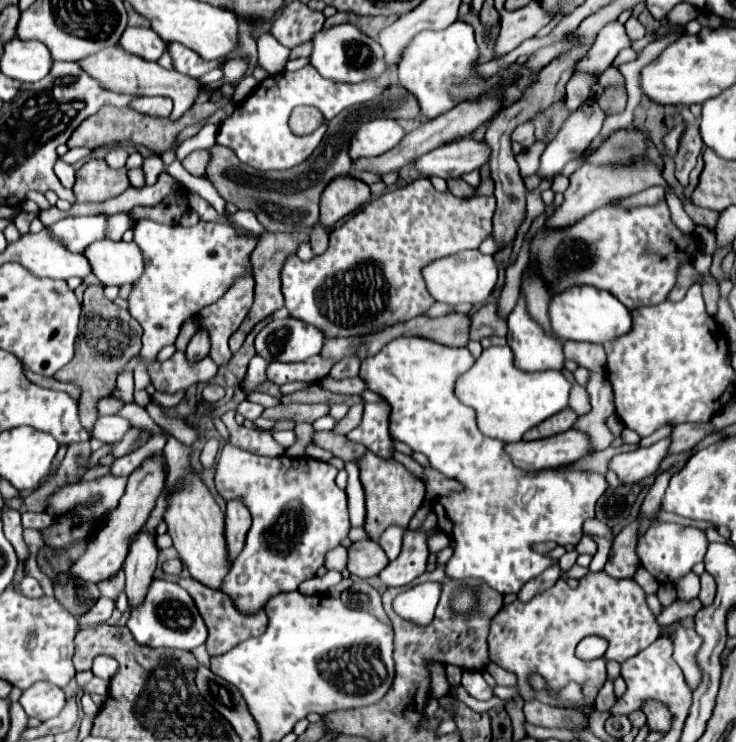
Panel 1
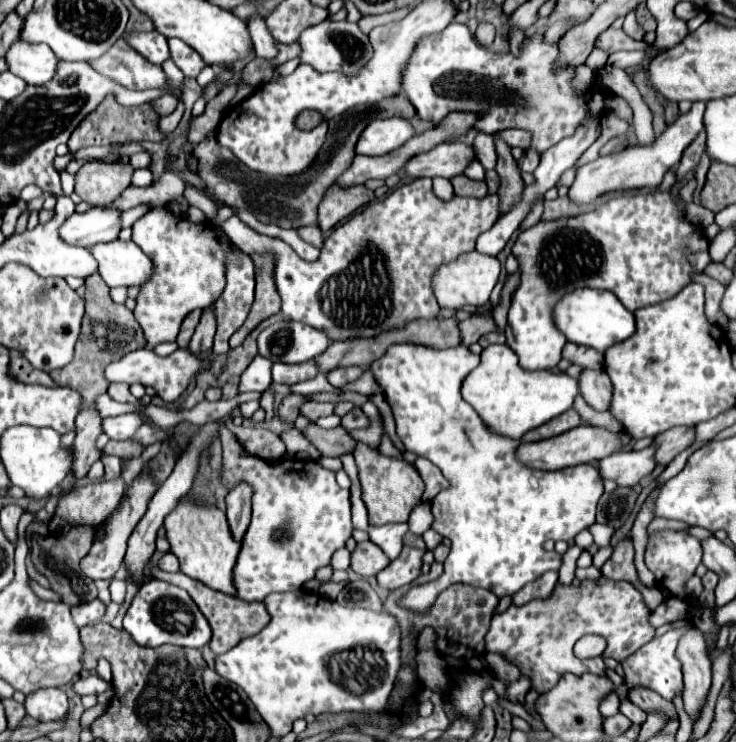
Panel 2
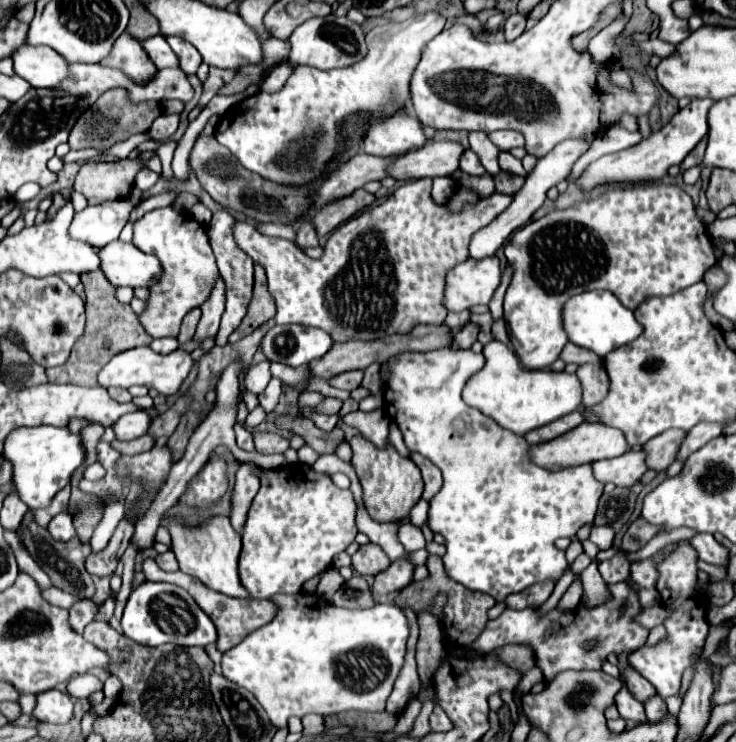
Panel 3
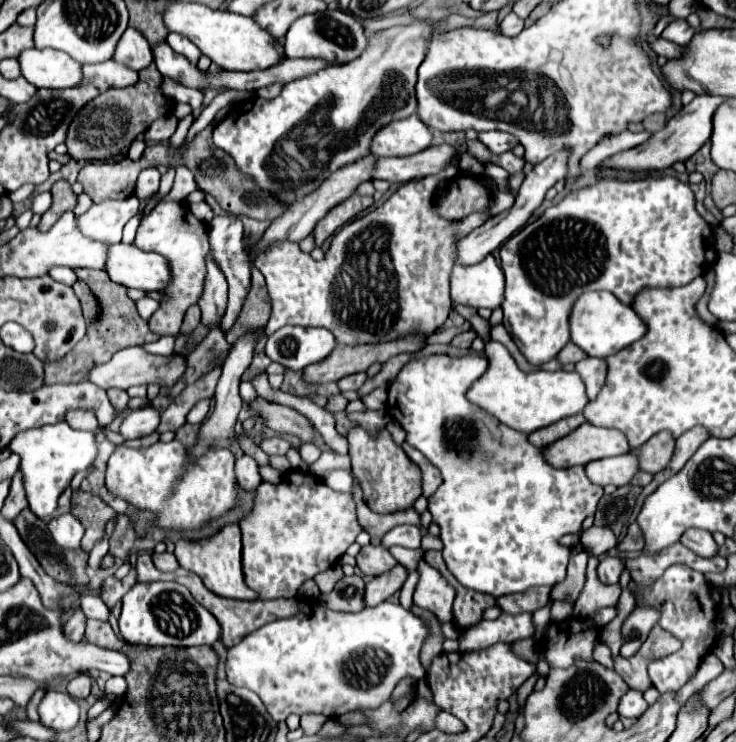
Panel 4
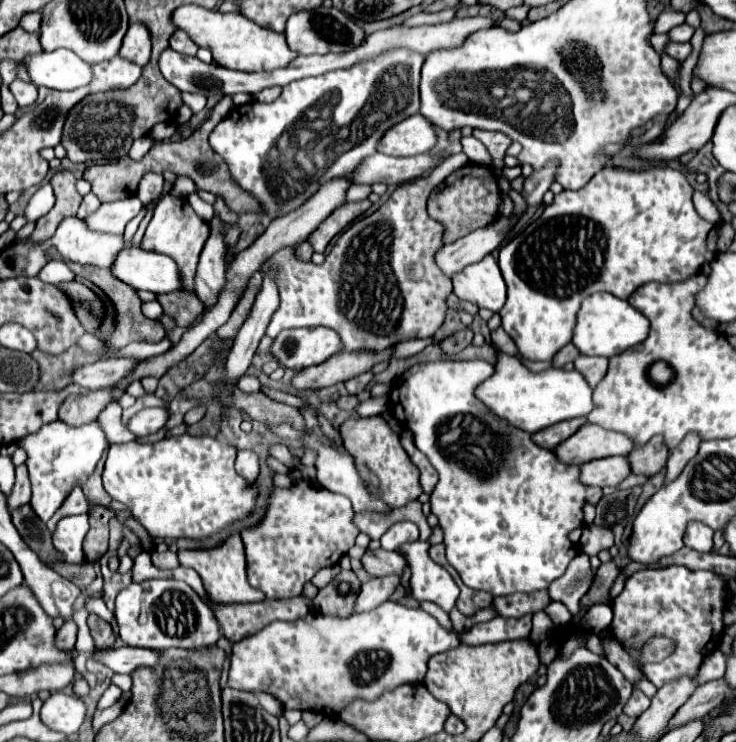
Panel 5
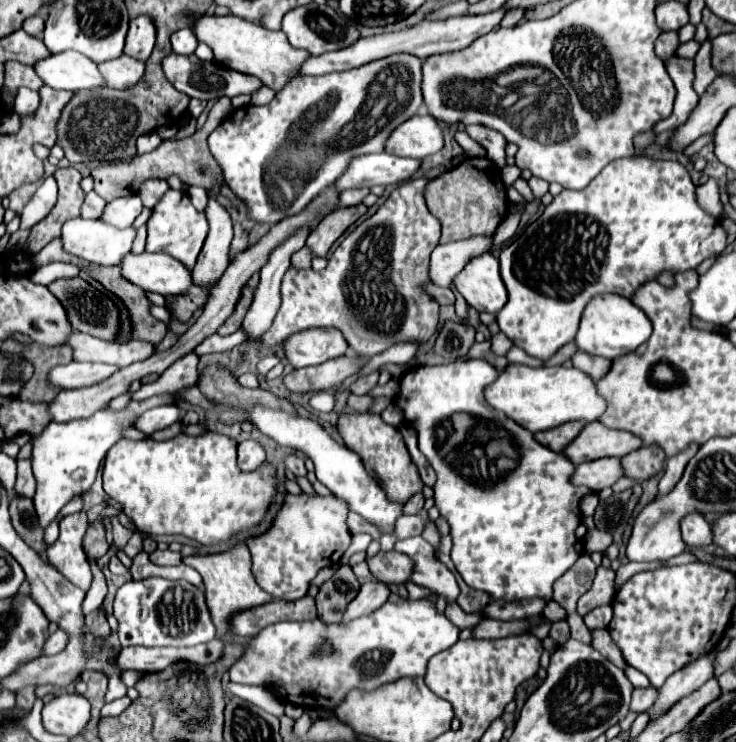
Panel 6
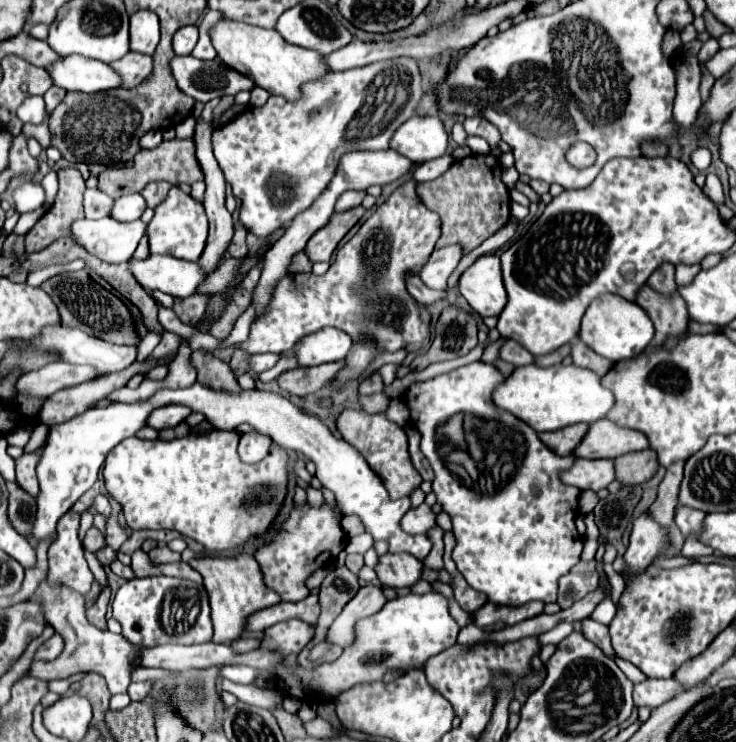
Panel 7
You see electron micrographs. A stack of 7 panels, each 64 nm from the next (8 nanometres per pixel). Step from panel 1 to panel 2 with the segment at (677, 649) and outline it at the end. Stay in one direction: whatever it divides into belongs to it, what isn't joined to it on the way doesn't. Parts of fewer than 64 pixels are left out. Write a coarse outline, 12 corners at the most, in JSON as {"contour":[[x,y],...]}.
{"contour":[[686,632],[676,658],[684,672],[684,710],[694,720],[712,670],[704,634]]}

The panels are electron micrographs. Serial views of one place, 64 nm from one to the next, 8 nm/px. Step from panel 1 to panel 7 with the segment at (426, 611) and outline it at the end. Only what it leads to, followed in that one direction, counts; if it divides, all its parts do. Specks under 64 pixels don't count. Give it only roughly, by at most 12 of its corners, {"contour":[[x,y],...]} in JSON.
{"contour":[[478,360],[402,400],[494,604],[556,602],[582,490]]}

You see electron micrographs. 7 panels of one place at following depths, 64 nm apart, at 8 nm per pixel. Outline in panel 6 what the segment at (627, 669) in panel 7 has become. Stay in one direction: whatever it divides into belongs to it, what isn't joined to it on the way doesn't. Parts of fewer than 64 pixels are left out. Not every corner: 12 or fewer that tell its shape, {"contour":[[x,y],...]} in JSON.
{"contour":[[628,666],[626,676],[634,688],[650,688],[642,672]]}

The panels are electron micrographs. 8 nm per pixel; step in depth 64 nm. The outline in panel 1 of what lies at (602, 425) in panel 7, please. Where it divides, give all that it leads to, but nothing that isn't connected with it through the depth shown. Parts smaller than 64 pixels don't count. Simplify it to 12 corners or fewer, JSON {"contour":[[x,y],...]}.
{"contour":[[578,430],[506,444],[526,472],[572,464],[594,452]]}

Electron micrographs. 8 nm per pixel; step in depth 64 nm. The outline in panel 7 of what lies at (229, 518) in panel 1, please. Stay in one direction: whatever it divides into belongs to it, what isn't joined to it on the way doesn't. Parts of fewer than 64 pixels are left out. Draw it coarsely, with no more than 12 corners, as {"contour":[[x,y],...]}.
{"contour":[[242,434],[240,460],[256,464],[270,452],[268,436]]}

